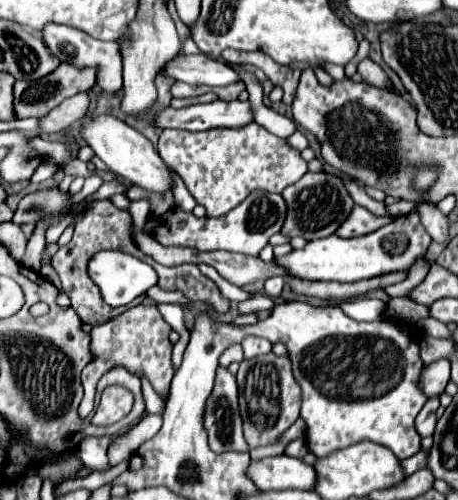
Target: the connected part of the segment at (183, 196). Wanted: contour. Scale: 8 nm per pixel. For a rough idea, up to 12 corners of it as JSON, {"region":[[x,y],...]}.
{"region":[[175,174],[175,206],[193,212],[195,198],[187,192],[181,178]]}

